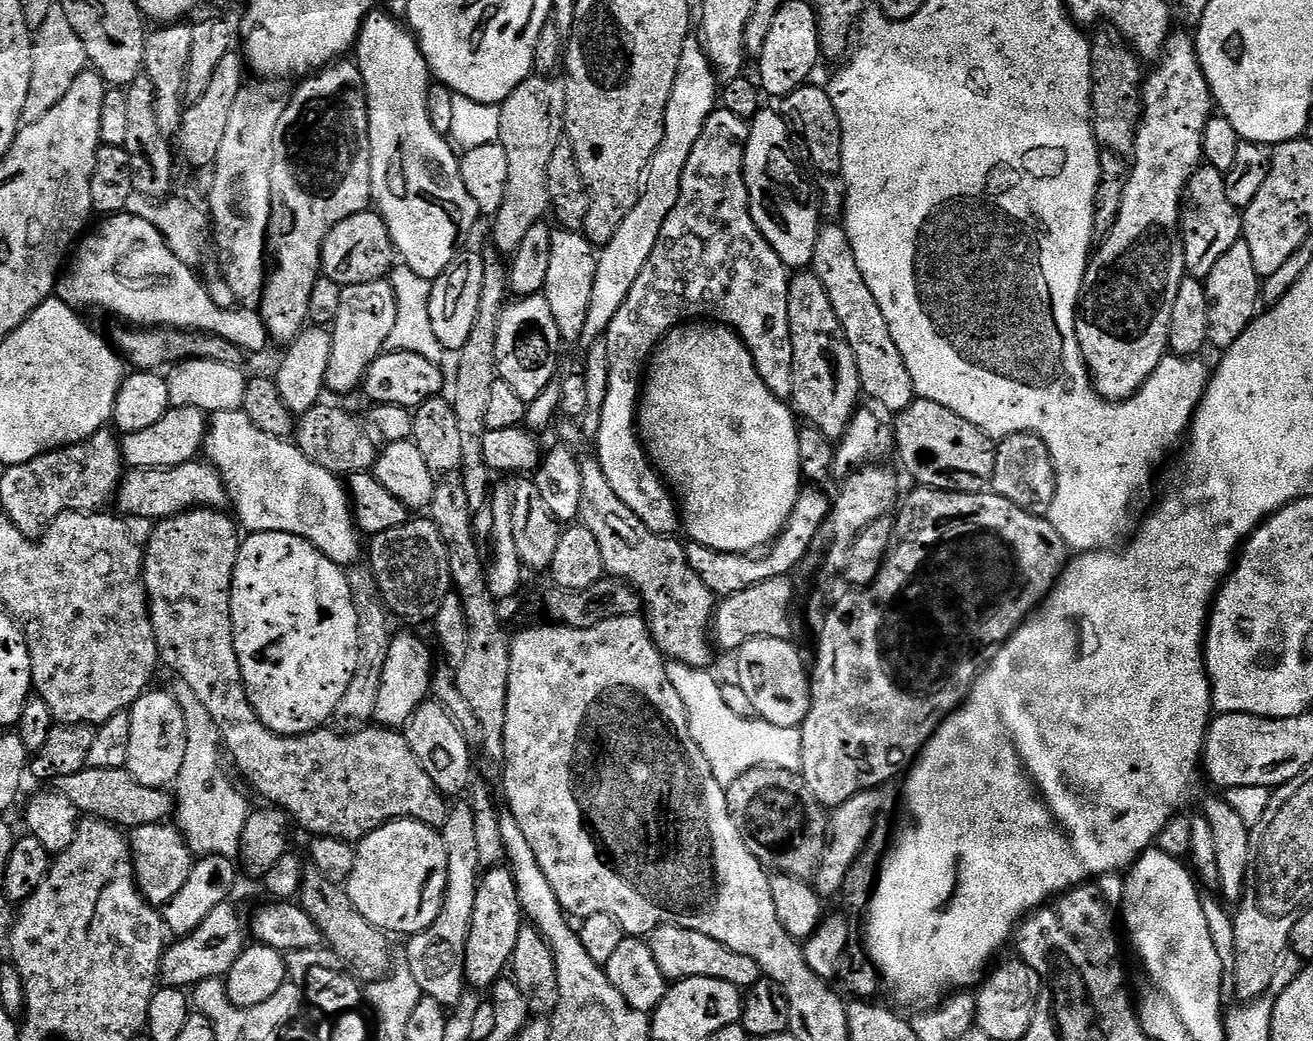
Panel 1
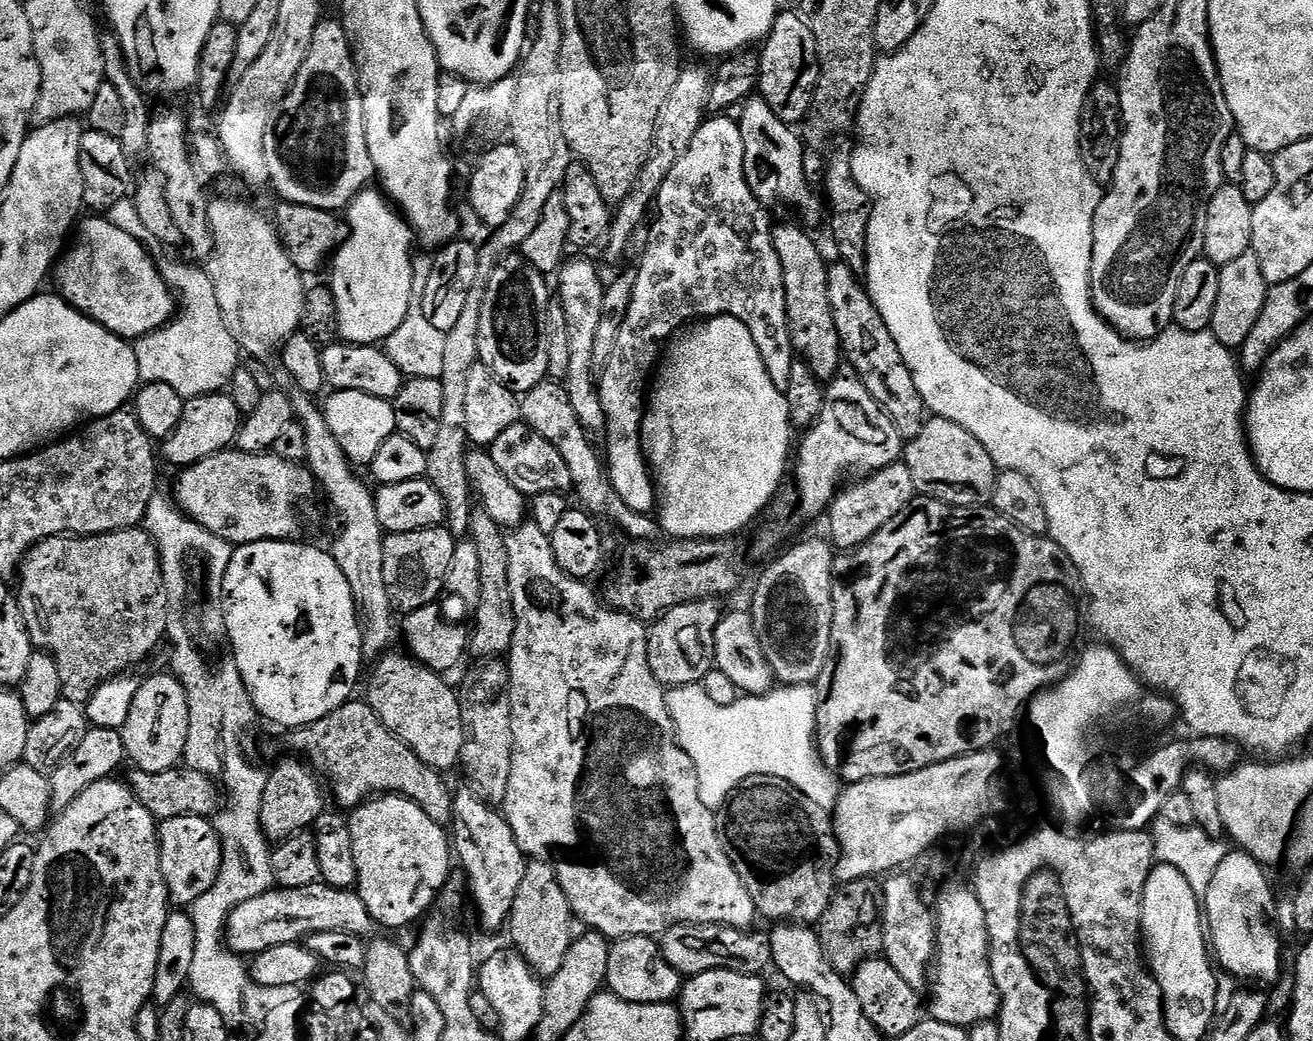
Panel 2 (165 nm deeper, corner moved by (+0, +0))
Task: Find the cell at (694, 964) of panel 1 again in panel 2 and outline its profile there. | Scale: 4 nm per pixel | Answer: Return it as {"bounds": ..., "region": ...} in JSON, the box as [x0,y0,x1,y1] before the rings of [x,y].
{"bounds":[658,924,772,978],"region":[[[675,924],[659,937],[658,943],[666,962],[670,962],[670,966],[674,966],[674,970],[684,978],[719,968],[747,976],[760,976],[769,971],[772,962],[767,935],[759,936],[756,930],[727,928],[725,924]]]}

